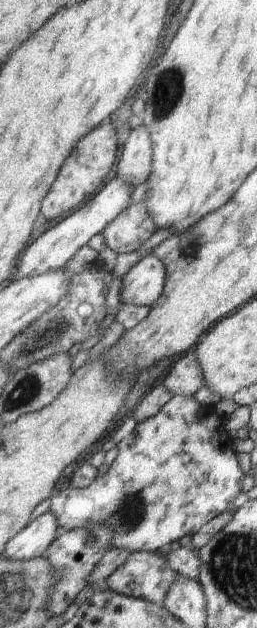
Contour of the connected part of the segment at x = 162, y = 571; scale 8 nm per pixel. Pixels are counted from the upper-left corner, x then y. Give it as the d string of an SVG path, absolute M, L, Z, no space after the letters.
M133 552L132 557L108 577L108 585L120 595L164 605L179 575L163 553Z

